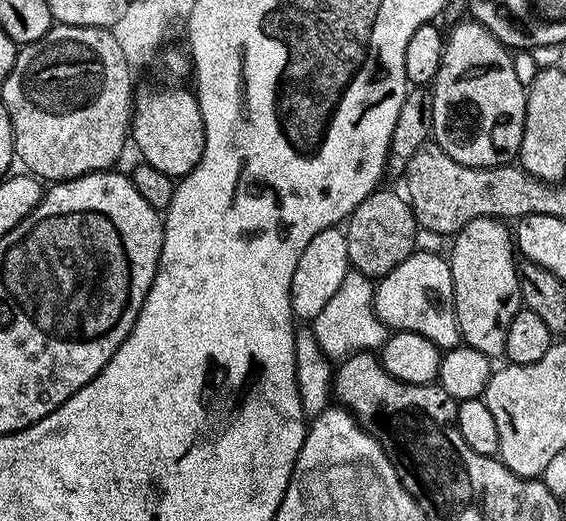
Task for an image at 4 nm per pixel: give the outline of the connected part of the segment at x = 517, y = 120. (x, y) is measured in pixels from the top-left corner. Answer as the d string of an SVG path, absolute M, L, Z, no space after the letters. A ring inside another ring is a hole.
M463 18L443 41L443 57L430 89L433 104L431 136L441 150L461 166L493 168L510 165L520 155L526 120L527 89L517 82L512 53L484 24L474 18Z

